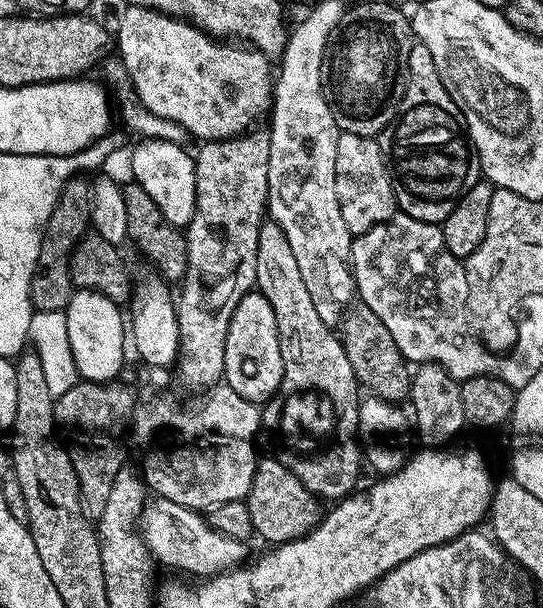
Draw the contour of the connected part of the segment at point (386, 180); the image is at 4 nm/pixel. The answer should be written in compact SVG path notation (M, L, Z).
M341 133L335 158L335 192L343 222L352 235L366 233L397 216L397 196L393 194L393 178L387 153L381 150L380 140Z

